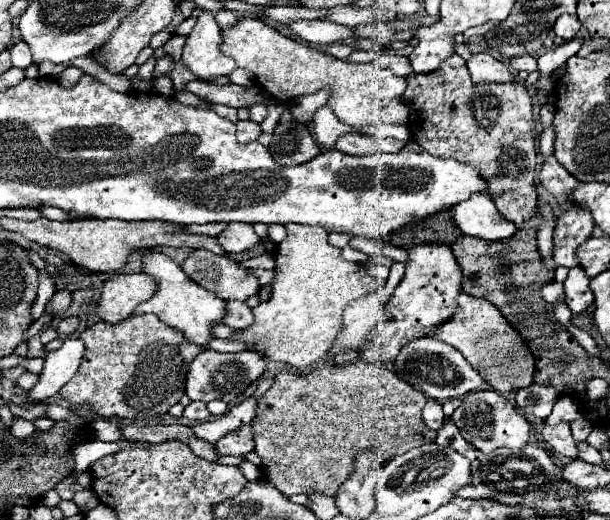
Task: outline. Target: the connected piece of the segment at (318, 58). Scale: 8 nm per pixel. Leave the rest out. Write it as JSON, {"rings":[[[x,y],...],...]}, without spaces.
{"rings":[[[241,18],[239,24],[235,28],[225,28],[225,40],[221,50],[231,56],[239,68],[245,68],[249,72],[255,74],[257,82],[277,100],[281,102],[291,102],[299,96],[305,94],[313,94],[315,90],[329,90],[329,106],[335,112],[335,116],[349,124],[349,126],[377,126],[377,124],[393,124],[393,122],[407,122],[407,106],[401,102],[401,94],[407,88],[405,86],[405,78],[395,76],[391,70],[383,70],[379,68],[375,62],[369,64],[351,64],[347,60],[339,60],[333,58],[317,48],[311,48],[307,44],[301,44],[285,34],[281,34],[279,30],[271,28],[269,24],[265,24],[261,18]]]}

